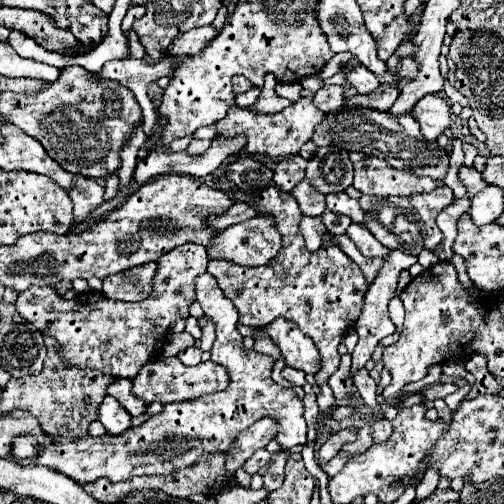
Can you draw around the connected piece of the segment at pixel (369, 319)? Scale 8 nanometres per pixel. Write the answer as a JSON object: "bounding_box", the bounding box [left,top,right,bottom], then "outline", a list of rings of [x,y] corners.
{"bounding_box":[351,250,417,374],"outline":[[[391,250],[389,256],[383,258],[383,266],[381,266],[377,278],[371,282],[371,286],[369,286],[369,290],[367,290],[367,294],[365,294],[363,312],[361,312],[361,316],[359,316],[357,324],[355,324],[355,330],[357,330],[357,334],[359,334],[359,342],[357,342],[357,346],[355,346],[353,354],[351,354],[351,356],[353,356],[351,374],[357,372],[359,368],[363,368],[363,366],[367,364],[367,360],[371,360],[371,354],[373,354],[375,346],[377,346],[385,336],[389,336],[389,334],[395,332],[395,324],[393,324],[391,318],[389,318],[387,304],[389,304],[389,300],[393,298],[393,294],[395,294],[395,290],[397,290],[397,276],[399,276],[399,272],[405,270],[405,268],[409,268],[409,266],[415,264],[415,262],[417,262],[415,256],[407,256],[407,254],[401,252],[401,250]]]}

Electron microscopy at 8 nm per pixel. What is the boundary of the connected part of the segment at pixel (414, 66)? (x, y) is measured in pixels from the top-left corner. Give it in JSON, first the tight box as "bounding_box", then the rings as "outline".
{"bounding_box":[399,56,419,80],"outline":[[[411,56],[401,58],[399,62],[399,76],[405,80],[411,80],[415,74],[419,74],[419,62],[411,60]]]}

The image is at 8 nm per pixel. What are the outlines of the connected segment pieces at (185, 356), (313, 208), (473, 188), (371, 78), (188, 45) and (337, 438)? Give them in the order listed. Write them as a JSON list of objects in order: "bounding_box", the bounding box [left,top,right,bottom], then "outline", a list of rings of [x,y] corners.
[{"bounding_box":[179,346,201,366],"outline":[[[191,346],[183,352],[179,352],[179,360],[185,364],[185,366],[195,366],[201,362],[201,350],[197,346]]]},{"bounding_box":[291,180,325,216],"outline":[[[307,180],[299,182],[291,194],[295,196],[295,200],[299,202],[299,208],[305,216],[321,216],[325,210],[325,196],[321,192],[317,192]]]},{"bounding_box":[459,166,487,198],"outline":[[[461,166],[459,168],[459,178],[467,186],[467,198],[473,198],[477,192],[481,192],[487,186],[487,182],[483,180],[481,170],[477,170],[475,166],[471,166],[471,168],[469,166]]]},{"bounding_box":[347,66,379,94],"outline":[[[357,66],[357,68],[349,70],[347,80],[351,82],[351,86],[357,88],[359,94],[369,94],[369,92],[373,92],[375,88],[379,88],[379,80],[375,80],[375,74],[369,72],[369,70],[363,68],[363,66]]]},{"bounding_box":[169,24,217,56],"outline":[[[213,24],[209,26],[203,26],[203,28],[193,28],[191,32],[185,32],[183,36],[175,38],[171,42],[171,48],[169,48],[169,54],[171,56],[195,56],[203,50],[203,46],[209,44],[211,38],[215,38],[217,30]]]},{"bounding_box":[317,426,357,466],"outline":[[[353,426],[335,432],[335,434],[319,448],[319,454],[317,454],[319,466],[325,466],[345,444],[349,444],[349,442],[353,442],[353,440],[357,440],[357,428],[353,428]]]}]

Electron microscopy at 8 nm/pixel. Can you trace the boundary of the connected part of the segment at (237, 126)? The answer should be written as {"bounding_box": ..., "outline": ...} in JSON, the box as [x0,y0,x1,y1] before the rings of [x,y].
{"bounding_box":[215,98,325,158],"outline":[[[301,98],[297,102],[293,102],[291,106],[287,106],[281,112],[275,114],[261,114],[261,112],[253,112],[251,108],[239,108],[239,106],[231,106],[227,116],[223,120],[219,120],[215,124],[217,128],[217,140],[227,140],[227,138],[239,138],[245,134],[247,144],[245,144],[245,152],[249,154],[263,154],[269,158],[287,158],[293,154],[299,154],[301,146],[311,140],[315,126],[319,124],[319,120],[323,120],[325,112],[321,112],[311,100]]]}

